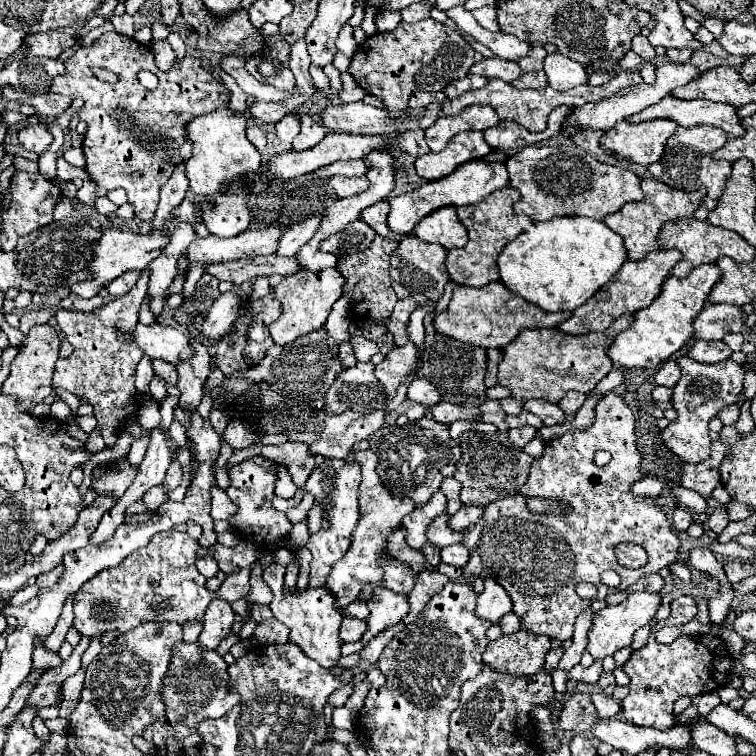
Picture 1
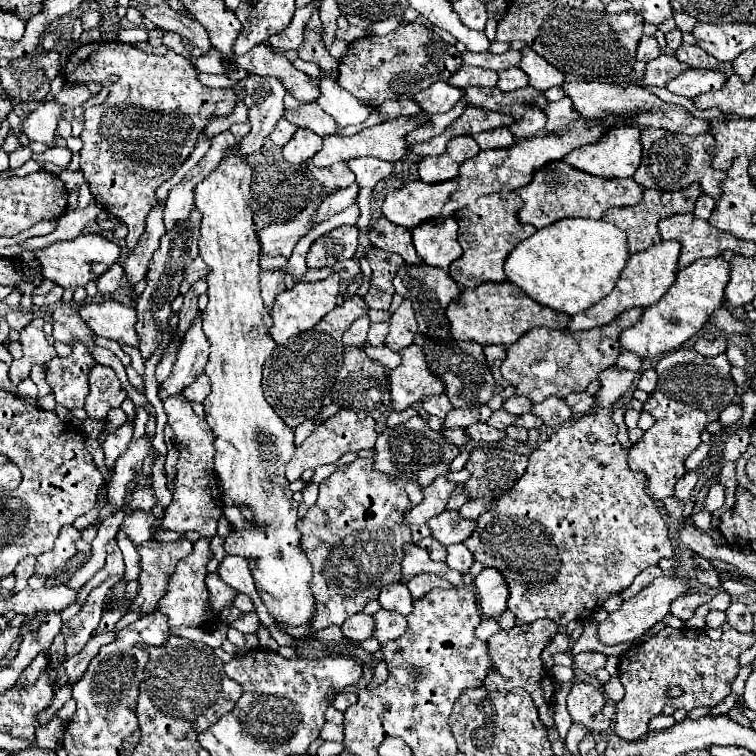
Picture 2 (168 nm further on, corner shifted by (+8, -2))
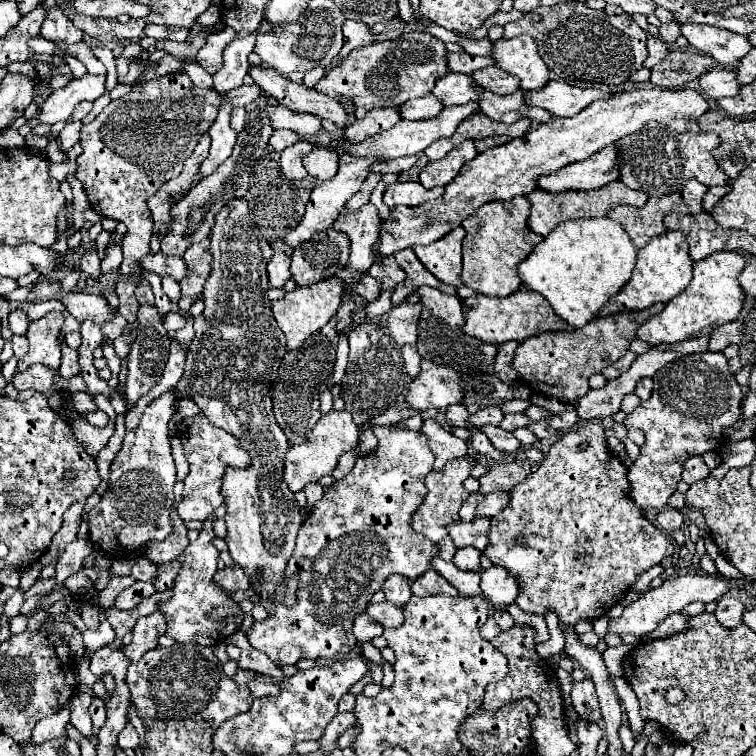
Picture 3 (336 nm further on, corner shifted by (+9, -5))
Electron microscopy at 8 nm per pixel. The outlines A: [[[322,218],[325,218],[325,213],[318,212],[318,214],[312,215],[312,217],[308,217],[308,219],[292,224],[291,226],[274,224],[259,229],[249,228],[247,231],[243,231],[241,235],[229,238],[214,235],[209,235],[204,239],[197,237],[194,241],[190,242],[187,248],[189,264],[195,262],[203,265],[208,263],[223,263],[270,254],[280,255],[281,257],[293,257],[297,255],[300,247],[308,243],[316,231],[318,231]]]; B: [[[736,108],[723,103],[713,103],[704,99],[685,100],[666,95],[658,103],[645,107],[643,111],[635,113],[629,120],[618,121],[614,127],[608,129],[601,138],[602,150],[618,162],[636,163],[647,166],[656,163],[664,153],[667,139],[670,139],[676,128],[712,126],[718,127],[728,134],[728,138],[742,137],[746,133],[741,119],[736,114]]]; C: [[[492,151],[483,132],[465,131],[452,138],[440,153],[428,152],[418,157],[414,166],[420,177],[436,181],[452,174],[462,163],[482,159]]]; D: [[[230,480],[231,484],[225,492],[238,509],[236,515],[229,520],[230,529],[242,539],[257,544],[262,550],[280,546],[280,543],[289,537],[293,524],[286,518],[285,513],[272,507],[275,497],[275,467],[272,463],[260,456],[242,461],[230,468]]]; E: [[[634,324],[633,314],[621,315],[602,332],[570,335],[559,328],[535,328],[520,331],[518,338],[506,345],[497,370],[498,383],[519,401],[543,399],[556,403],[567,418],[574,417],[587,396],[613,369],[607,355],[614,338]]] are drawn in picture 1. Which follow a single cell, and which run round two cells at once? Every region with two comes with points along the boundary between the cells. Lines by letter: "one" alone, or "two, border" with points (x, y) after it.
A: two, border (287, 226), (279, 238), (275, 254)
B: two, border (628, 122), (668, 118), (679, 125)
C: one
D: one
E: two, border (587, 395), (584, 392), (570, 390), (557, 404)

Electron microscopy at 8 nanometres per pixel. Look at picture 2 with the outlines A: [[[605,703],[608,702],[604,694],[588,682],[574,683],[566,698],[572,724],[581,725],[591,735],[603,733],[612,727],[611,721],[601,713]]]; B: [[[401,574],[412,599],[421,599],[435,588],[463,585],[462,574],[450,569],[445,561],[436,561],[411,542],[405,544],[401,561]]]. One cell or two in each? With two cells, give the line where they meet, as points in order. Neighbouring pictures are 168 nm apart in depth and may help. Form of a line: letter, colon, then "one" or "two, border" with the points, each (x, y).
A: one
B: two, border (404, 581), (416, 574), (431, 572), (442, 576), (451, 585)

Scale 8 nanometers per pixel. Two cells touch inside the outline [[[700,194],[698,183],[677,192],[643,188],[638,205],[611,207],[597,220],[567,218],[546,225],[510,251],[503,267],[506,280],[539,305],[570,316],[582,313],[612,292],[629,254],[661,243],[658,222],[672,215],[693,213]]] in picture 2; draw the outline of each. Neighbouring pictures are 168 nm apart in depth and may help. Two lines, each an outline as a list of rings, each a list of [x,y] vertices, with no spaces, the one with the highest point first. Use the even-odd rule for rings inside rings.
[[[691,183],[686,189],[677,192],[658,191],[657,189],[643,188],[642,201],[631,207],[611,207],[602,215],[601,219],[612,223],[626,233],[627,249],[629,254],[646,251],[661,243],[658,231],[658,222],[672,215],[694,212],[694,203],[700,197],[701,189],[698,183]]]
[[[567,218],[538,229],[534,235],[528,237],[525,241],[518,243],[518,245],[510,251],[508,257],[506,257],[503,269],[506,274],[506,280],[518,287],[518,289],[521,289],[525,295],[530,296],[530,299],[537,301],[539,305],[544,305],[544,307],[554,309],[554,311],[560,311],[561,313],[574,316],[578,313],[582,313],[582,311],[588,309],[588,307],[591,307],[594,303],[598,303],[598,301],[604,299],[606,295],[609,295],[612,292],[612,289],[614,289],[614,286],[616,286],[616,283],[618,282],[620,272],[622,272],[624,266],[627,265],[628,259],[629,251],[627,249],[626,233],[624,233],[622,229],[603,219]]]

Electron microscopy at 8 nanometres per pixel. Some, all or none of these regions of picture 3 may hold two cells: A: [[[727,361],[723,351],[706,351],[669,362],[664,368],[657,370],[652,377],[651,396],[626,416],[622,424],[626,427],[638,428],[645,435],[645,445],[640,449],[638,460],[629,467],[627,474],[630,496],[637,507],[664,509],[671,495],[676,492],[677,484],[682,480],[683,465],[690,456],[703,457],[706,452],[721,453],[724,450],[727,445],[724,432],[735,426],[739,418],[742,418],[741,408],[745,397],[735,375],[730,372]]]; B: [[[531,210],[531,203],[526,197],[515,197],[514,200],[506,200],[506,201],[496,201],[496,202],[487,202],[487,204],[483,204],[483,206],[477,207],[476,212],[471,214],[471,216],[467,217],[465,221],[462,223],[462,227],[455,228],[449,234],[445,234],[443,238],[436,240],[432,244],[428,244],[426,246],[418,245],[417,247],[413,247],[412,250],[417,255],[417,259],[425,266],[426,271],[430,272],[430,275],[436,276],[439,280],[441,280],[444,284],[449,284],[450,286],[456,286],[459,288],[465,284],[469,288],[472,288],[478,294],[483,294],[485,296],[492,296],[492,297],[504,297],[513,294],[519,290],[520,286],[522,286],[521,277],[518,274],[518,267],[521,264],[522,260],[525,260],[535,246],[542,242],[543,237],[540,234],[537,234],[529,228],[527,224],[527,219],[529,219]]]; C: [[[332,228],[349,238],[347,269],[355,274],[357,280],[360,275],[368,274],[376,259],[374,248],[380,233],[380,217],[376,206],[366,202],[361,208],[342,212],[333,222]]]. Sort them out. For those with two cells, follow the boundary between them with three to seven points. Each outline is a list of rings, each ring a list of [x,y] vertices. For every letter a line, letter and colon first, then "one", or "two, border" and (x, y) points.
A: one
B: two, border (462, 226), (465, 235), (461, 242), (460, 279), (464, 283)
C: one

